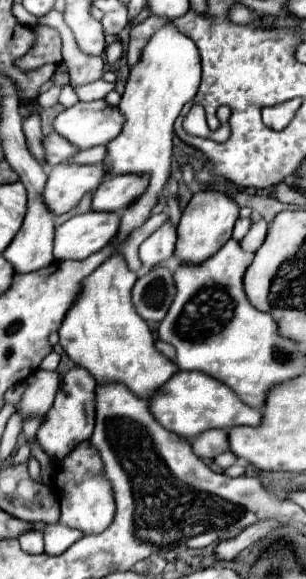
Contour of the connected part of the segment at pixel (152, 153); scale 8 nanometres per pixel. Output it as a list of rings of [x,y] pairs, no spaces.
[[[165,25],[161,27],[153,39],[145,45],[143,53],[141,53],[141,61],[131,69],[127,85],[125,85],[125,93],[121,97],[119,109],[125,117],[123,129],[121,133],[107,145],[107,155],[103,159],[103,165],[107,167],[107,175],[147,175],[149,177],[149,185],[147,189],[121,213],[121,221],[119,221],[119,231],[113,239],[113,243],[121,245],[135,229],[139,229],[151,215],[153,207],[159,201],[161,191],[165,189],[169,177],[171,177],[171,155],[173,155],[173,121],[177,119],[177,115],[181,113],[183,105],[189,103],[195,93],[197,87],[201,83],[201,63],[199,63],[199,53],[197,47],[191,39],[187,39],[183,33],[179,33],[175,29],[175,25]]]

